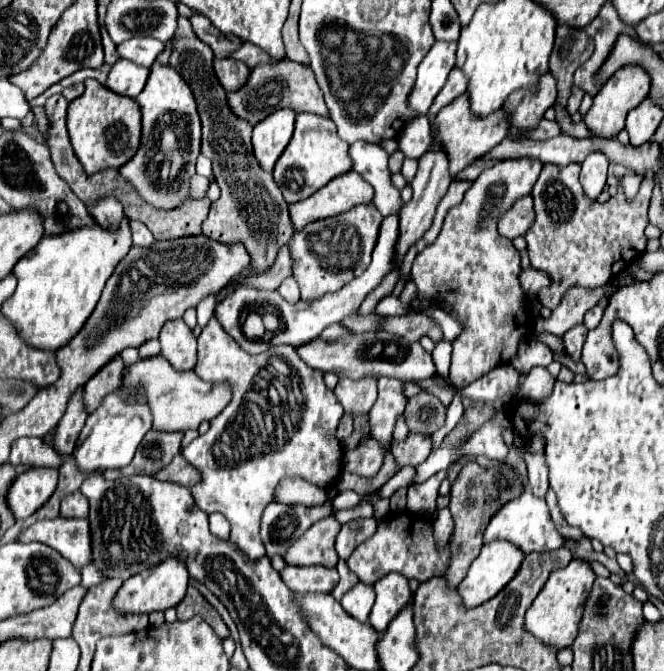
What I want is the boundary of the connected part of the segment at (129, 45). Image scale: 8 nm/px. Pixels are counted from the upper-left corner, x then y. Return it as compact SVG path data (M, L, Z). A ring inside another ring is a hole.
M144 36L130 38L130 40L116 46L120 58L126 58L126 60L140 64L140 66L146 66L146 68L152 66L152 62L162 52L162 48L164 48L164 44L160 40L144 38Z

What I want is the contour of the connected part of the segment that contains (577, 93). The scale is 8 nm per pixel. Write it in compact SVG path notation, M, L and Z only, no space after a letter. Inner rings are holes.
M574 86L574 88L572 88L572 94L570 94L570 98L568 98L568 106L566 106L570 114L576 114L576 112L578 112L582 98L584 98L584 92Z

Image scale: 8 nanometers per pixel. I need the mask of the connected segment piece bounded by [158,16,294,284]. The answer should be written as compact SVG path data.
M180 16L178 32L158 56L158 62L176 68L190 84L198 102L198 114L202 118L202 154L212 160L214 178L222 190L220 200L212 202L210 206L210 214L202 224L202 234L222 244L240 242L250 252L250 268L242 270L234 280L230 280L230 284L236 284L246 276L266 272L266 268L274 264L278 248L286 246L290 236L294 236L294 226L288 216L288 204L284 202L280 188L274 184L272 174L266 174L252 154L250 124L238 120L226 104L226 90L214 76L212 58L214 54L210 46L202 44L192 32L188 18Z

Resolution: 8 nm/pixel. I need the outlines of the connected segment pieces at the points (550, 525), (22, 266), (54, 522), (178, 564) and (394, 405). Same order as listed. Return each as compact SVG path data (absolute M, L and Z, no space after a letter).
M526 490L524 494L520 494L512 502L508 502L490 520L490 524L484 532L484 542L494 542L494 540L508 540L508 542L516 544L524 554L542 552L542 550L558 550L566 542L554 528L554 522L550 518L550 510L548 510L548 504L544 502L544 498L534 496L530 490Z
M126 216L116 230L94 226L76 228L76 232L68 232L68 238L64 234L44 236L38 246L14 266L18 288L12 298L4 302L2 312L26 344L40 350L62 348L82 328L86 316L90 316L94 304L98 304L98 296L106 280L128 254L130 246L132 234Z
M52 518L38 520L30 528L22 530L18 542L40 542L58 550L66 560L70 560L78 570L90 564L92 544L90 544L90 526L88 520L74 518Z
M164 560L162 564L156 564L154 568L146 568L142 572L138 572L136 576L128 578L122 588L118 590L116 598L114 598L114 606L118 608L118 612L122 614L150 614L154 610L168 610L174 608L186 594L188 588L188 572L186 572L186 564L182 564L182 560Z
M396 378L378 380L378 400L369 412L371 433L376 440L390 446L396 418L404 412L406 398L402 394L402 382Z

